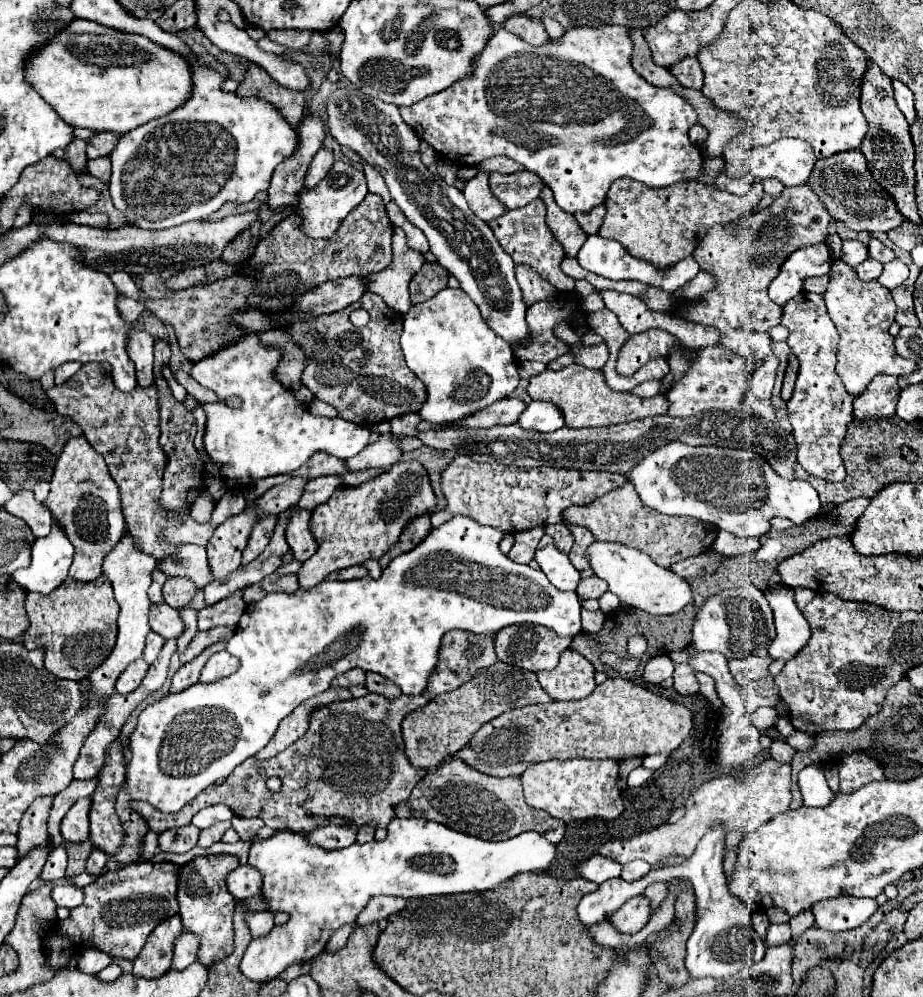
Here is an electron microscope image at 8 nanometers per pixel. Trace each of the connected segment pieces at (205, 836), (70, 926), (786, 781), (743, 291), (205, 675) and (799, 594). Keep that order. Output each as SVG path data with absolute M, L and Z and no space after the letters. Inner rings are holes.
M223 822L223 824L213 824L211 828L201 830L201 836L199 836L197 846L201 846L201 848L209 848L209 846L213 846L215 842L221 840L221 836L225 834L225 830L229 830L229 828L231 828L231 824L229 824L229 822Z
M143 862L103 874L97 882L83 888L83 904L71 910L69 920L59 922L59 932L69 936L75 950L93 946L113 958L133 960L155 926L179 914L179 870L181 866L173 862Z
M771 758L765 760L763 764L747 770L747 774L713 778L713 780L701 784L695 792L691 792L689 810L675 824L671 824L671 826L663 824L649 832L637 834L629 840L611 840L599 848L599 854L609 856L619 864L627 864L631 860L645 860L645 862L657 866L663 858L667 858L671 854L691 856L695 852L699 840L713 826L719 826L719 824L725 830L725 838L733 830L739 830L745 838L755 828L769 822L775 814L781 814L789 808L789 802L791 802L789 786L791 786L791 766L777 764Z
M801 184L785 188L769 208L743 218L743 228L739 228L739 232L727 232L731 224L711 228L695 248L693 258L701 268L711 268L711 272L715 272L719 286L697 300L677 300L675 314L691 322L719 328L719 332L723 332L721 344L725 348L731 348L741 356L763 360L771 352L767 330L781 324L783 316L783 308L769 300L767 286L775 278L779 264L783 264L795 248L827 238L829 218L831 216L819 196L809 188L809 184Z
M221 650L207 660L207 664L201 672L201 682L211 682L211 680L219 680L223 676L229 676L235 672L235 668L239 668L239 660L233 654L229 654L227 650Z
M795 588L795 602L797 606L803 610L811 600L815 598L815 592L813 590L807 590L807 588Z

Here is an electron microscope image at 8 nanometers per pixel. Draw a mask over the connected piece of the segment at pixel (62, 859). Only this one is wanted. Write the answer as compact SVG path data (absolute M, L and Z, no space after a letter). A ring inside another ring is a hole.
M59 846L47 858L47 864L43 866L41 878L43 880L49 880L49 882L61 880L65 876L65 868L67 868L67 852L65 852L65 846Z

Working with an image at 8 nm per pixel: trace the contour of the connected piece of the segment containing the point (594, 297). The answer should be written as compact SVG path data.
M593 292L593 294L583 298L583 310L585 312L595 312L595 310L603 310L603 308L605 308L605 304L603 304L599 292Z

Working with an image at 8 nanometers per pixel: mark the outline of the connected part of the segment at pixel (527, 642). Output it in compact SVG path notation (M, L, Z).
M521 624L521 626L507 626L499 636L495 638L495 652L501 662L519 666L523 670L531 672L541 672L541 670L553 670L559 664L559 656L571 646L573 638L561 638L549 628L543 626L531 626L531 624Z

